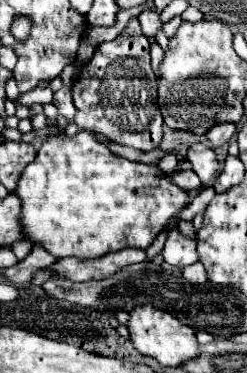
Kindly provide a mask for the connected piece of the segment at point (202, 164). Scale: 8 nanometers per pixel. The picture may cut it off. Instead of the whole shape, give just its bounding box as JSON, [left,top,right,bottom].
[187,143,219,183]

